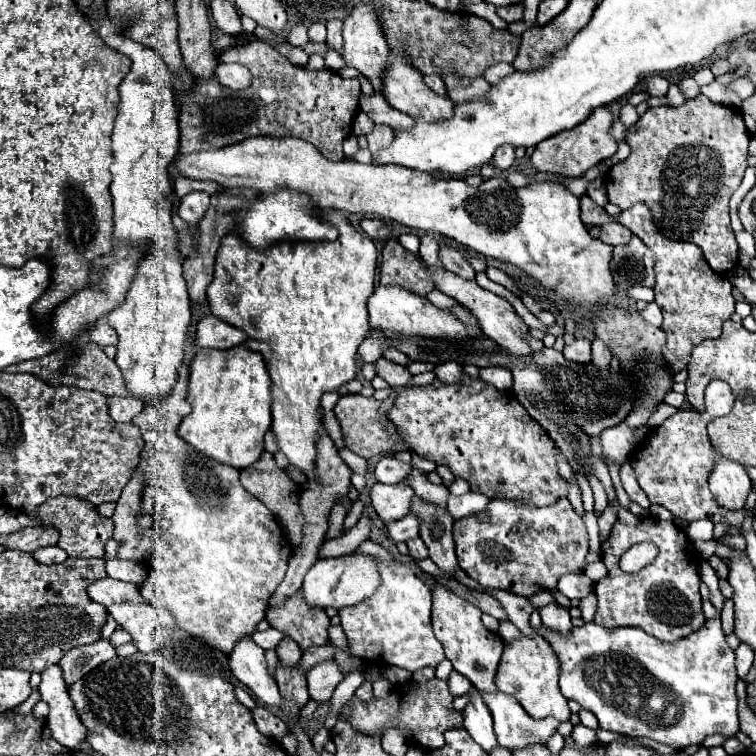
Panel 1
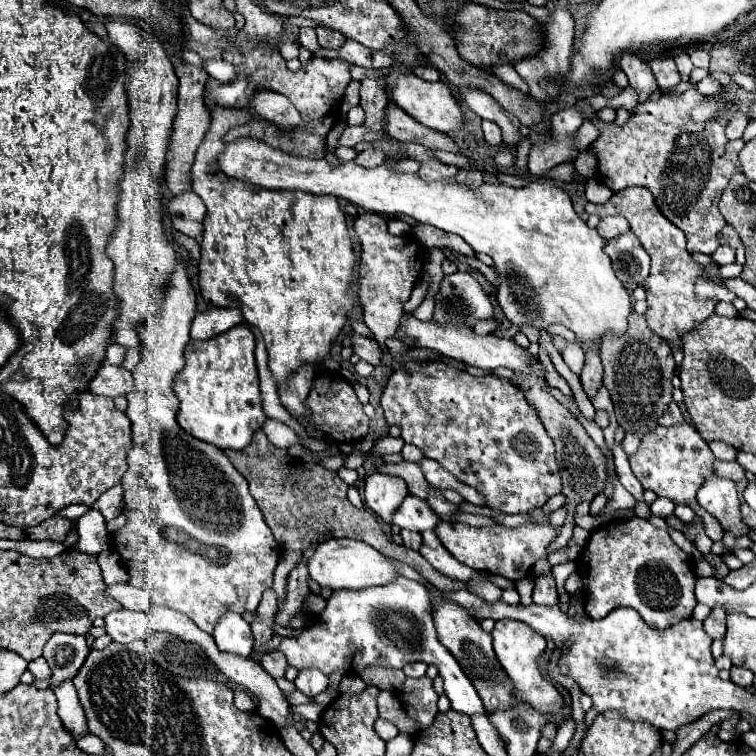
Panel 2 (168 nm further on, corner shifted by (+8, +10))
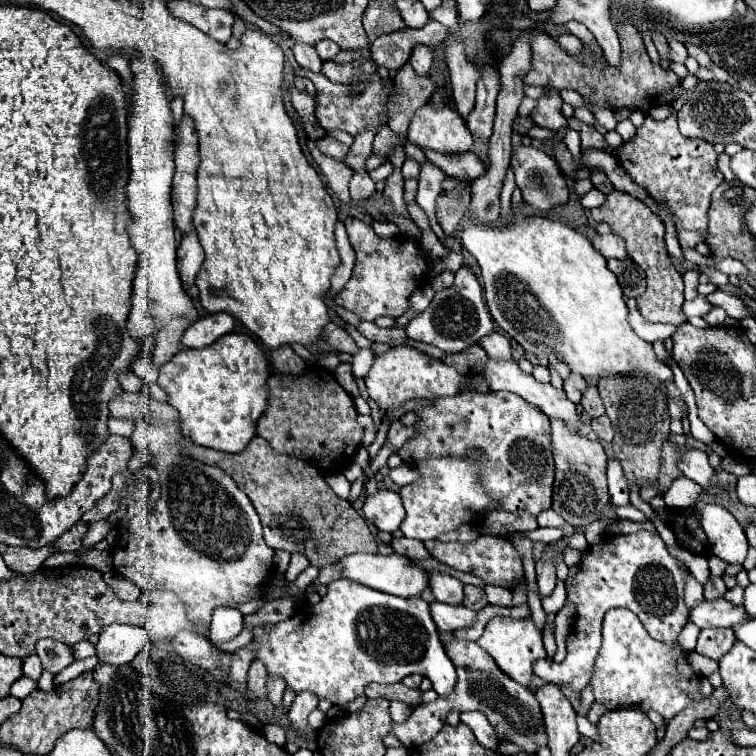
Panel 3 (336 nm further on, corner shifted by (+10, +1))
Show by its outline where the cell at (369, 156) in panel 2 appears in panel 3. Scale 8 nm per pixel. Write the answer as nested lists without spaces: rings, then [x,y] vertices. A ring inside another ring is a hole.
[[[360,171],[360,173],[354,173],[352,181],[350,181],[350,195],[352,195],[352,201],[362,201],[366,197],[370,197],[376,189],[376,183],[372,181],[372,177],[368,175],[368,171]]]

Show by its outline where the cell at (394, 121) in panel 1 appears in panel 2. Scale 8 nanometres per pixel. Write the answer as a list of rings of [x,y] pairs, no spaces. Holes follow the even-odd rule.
[[[386,106],[386,132],[400,140],[400,142],[416,142],[426,146],[428,150],[446,150],[446,152],[458,152],[456,142],[448,134],[434,132],[432,128],[426,128],[418,124],[412,116],[408,116],[398,106]]]

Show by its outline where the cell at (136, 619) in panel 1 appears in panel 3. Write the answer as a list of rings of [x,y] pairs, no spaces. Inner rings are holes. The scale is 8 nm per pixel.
[[[112,623],[100,633],[96,655],[102,663],[124,665],[124,663],[130,663],[146,643],[148,643],[148,635],[142,627]]]

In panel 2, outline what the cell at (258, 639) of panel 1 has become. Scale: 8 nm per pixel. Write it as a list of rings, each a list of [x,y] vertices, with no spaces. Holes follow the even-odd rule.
[[[400,576],[398,580],[386,584],[386,586],[372,586],[364,590],[334,590],[332,596],[328,598],[326,608],[320,612],[318,620],[310,626],[300,630],[298,636],[284,636],[278,646],[280,652],[286,654],[288,664],[294,666],[296,670],[306,670],[306,668],[316,668],[322,670],[326,676],[340,672],[340,674],[360,674],[368,666],[384,666],[384,668],[404,668],[410,662],[424,662],[424,664],[434,664],[444,680],[444,694],[448,696],[452,708],[462,714],[476,714],[476,712],[486,712],[482,706],[480,696],[476,694],[474,686],[462,672],[460,664],[456,658],[440,644],[436,636],[436,628],[432,622],[432,602],[426,586],[408,580]]]

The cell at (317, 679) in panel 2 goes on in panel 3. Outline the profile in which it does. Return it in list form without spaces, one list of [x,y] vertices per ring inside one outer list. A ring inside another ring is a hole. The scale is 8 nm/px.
[[[298,693],[296,699],[294,699],[294,703],[292,703],[292,707],[288,709],[288,719],[290,719],[292,727],[294,727],[296,731],[308,729],[310,733],[314,733],[314,731],[308,727],[306,717],[308,717],[308,713],[310,713],[312,709],[316,709],[316,707],[318,707],[318,697],[316,697],[316,693]]]

